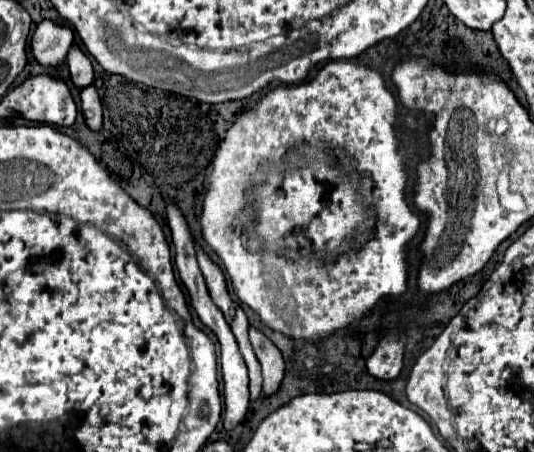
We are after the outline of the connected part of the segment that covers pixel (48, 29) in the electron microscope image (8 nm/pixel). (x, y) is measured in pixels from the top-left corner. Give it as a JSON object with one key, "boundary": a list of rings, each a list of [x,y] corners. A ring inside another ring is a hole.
{"boundary":[[[44,20],[32,34],[30,50],[40,66],[60,68],[66,62],[72,44],[74,32],[68,26],[58,26],[52,20]]]}

